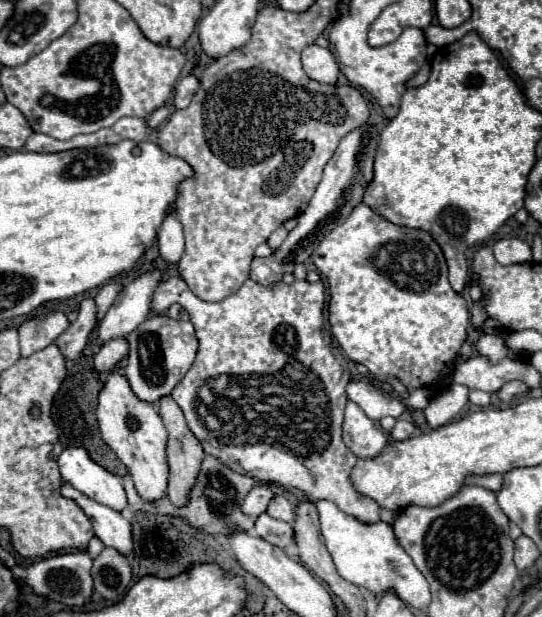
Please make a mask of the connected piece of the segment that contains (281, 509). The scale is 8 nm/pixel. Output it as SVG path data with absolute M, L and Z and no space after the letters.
M275 494L275 498L271 498L269 506L267 506L267 514L271 518L283 520L283 522L293 522L295 520L295 506L281 494Z

